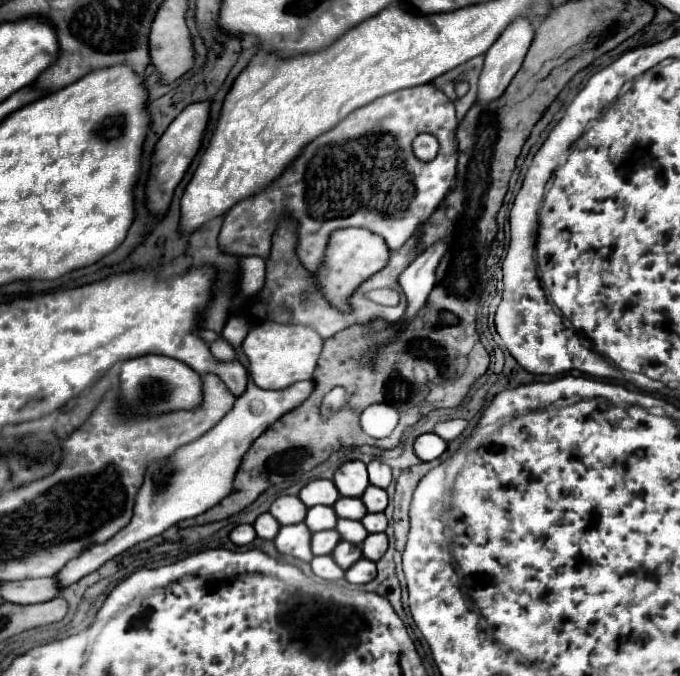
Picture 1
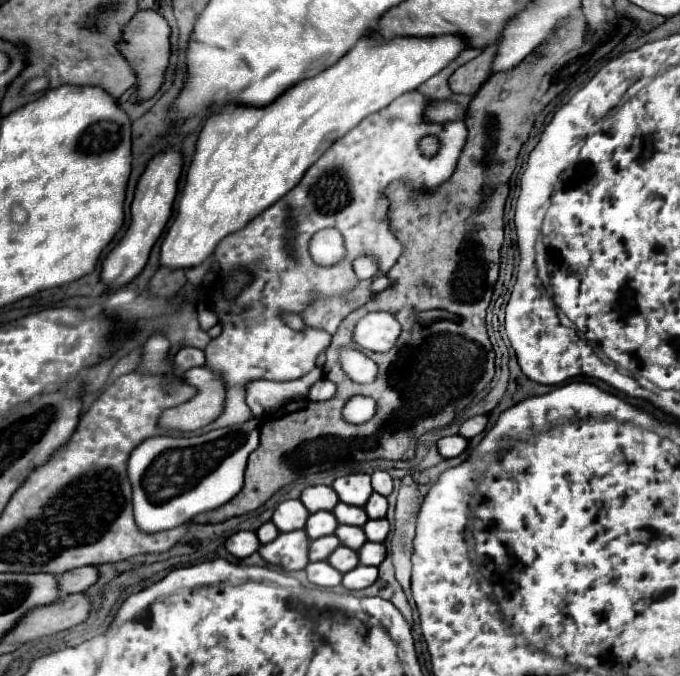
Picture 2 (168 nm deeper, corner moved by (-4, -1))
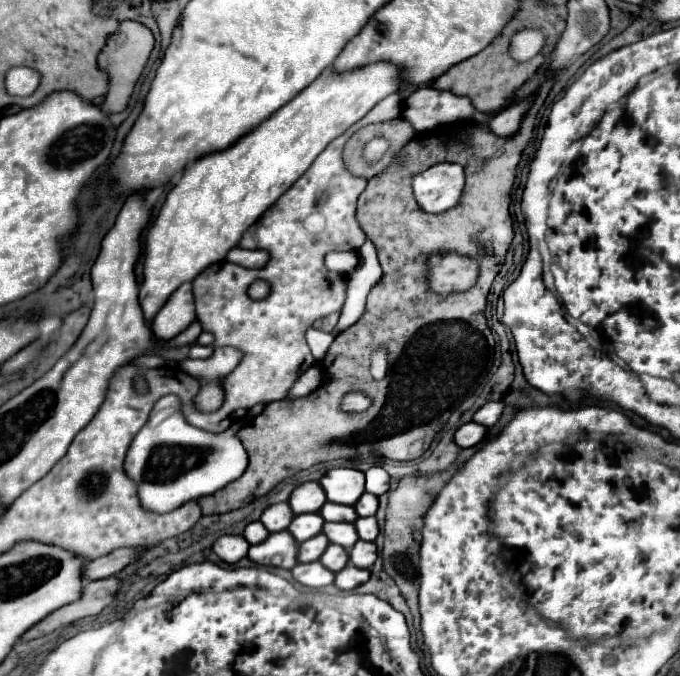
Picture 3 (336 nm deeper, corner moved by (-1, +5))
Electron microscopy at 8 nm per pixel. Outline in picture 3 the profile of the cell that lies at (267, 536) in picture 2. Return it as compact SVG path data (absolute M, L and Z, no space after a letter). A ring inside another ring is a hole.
M254 521L254 523L250 523L250 525L244 529L244 537L246 537L246 541L248 541L250 545L262 543L262 541L268 537L268 533L270 533L270 531L266 531L266 527L264 527L260 521Z

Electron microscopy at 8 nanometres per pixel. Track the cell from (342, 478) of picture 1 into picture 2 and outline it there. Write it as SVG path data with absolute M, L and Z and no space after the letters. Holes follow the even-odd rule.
M365 473L337 477L331 487L335 489L341 503L355 505L355 507L363 507L367 503L367 499L371 497L371 493L373 493L371 477L365 475Z

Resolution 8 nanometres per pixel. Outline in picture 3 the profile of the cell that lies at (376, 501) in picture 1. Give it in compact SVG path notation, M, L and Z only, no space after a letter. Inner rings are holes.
M364 493L364 495L358 499L358 503L354 505L354 509L356 509L356 513L358 513L360 517L376 515L376 511L378 511L378 499L376 499L372 493Z

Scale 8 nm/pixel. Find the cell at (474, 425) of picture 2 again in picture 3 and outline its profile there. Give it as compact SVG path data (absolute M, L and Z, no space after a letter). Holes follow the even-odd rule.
M498 401L498 403L486 403L486 405L482 405L476 413L474 413L474 417L472 417L472 421L476 421L476 423L482 423L484 427L492 427L496 421L498 421L498 417L500 417L500 413L502 413L502 403Z

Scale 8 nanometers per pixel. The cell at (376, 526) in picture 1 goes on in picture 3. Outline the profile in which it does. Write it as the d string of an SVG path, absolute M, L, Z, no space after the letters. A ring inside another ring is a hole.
M360 517L354 521L356 531L360 535L360 539L364 541L374 541L378 537L378 521L376 517Z

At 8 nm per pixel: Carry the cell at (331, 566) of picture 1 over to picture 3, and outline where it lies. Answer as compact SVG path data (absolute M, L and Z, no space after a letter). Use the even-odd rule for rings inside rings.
M320 561L316 563L298 563L292 569L292 575L298 583L308 585L308 587L326 587L334 583L334 573L326 569Z

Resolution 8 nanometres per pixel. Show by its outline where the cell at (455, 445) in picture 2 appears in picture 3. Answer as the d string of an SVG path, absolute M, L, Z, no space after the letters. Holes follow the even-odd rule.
M470 421L470 423L464 423L462 427L458 427L458 431L454 433L454 443L460 449L474 447L476 443L480 443L484 439L484 435L486 435L486 427Z

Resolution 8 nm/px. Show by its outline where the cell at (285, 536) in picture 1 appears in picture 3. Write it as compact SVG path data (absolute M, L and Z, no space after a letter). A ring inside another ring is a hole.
M290 531L270 533L266 541L250 547L248 557L258 565L292 569L298 563L298 543Z

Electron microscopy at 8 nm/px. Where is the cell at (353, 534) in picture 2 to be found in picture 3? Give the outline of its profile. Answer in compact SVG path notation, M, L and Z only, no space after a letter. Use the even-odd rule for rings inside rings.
M324 523L322 533L330 539L330 543L342 545L346 551L350 551L360 539L354 529L354 523Z

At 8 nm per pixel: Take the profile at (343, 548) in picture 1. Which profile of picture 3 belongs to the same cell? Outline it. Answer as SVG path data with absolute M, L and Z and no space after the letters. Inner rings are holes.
M332 543L332 545L328 545L328 549L322 553L320 561L322 561L322 565L324 565L326 569L338 573L340 569L346 567L346 563L348 563L348 553L344 551L344 547Z

